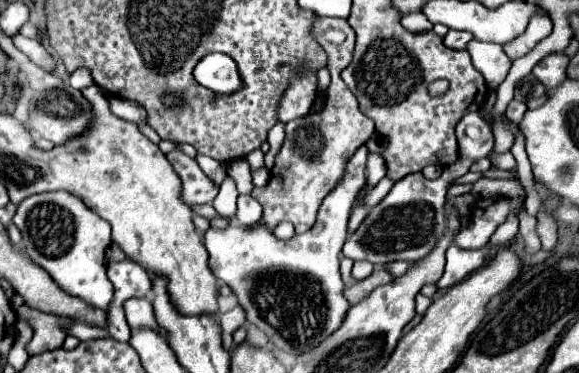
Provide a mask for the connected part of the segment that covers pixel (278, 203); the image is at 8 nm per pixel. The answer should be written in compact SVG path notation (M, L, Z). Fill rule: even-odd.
M319 17L313 25L313 35L329 55L327 67L331 71L331 85L327 89L325 107L319 113L305 115L287 123L287 137L275 159L275 167L271 169L269 183L263 189L255 187L251 193L263 205L261 223L267 223L269 229L273 229L279 221L291 221L295 225L295 233L311 229L315 225L323 197L343 177L343 167L347 165L347 159L351 159L351 155L375 133L375 125L359 111L355 95L347 89L339 75L353 59L355 31L347 23L347 19ZM331 35L339 35L341 39L331 41Z

